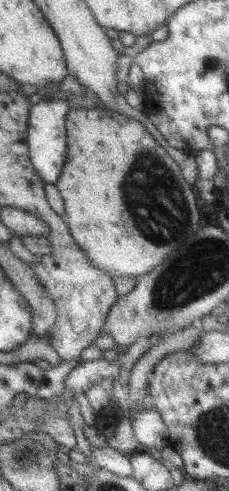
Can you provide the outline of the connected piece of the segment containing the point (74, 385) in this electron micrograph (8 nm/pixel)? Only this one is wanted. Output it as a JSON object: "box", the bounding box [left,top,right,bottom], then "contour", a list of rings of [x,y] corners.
{"box":[65,357,119,393],"contour":[[[103,357],[98,360],[80,361],[78,365],[65,377],[66,390],[84,393],[94,384],[101,383],[105,378],[119,377],[119,363],[108,363]]]}

